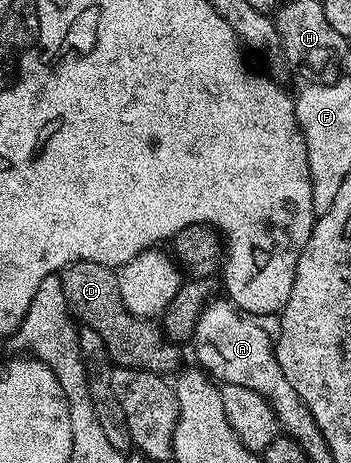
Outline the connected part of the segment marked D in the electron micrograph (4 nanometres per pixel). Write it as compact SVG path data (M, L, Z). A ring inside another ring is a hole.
M77 260L62 269L60 275L64 286L64 298L71 313L85 327L96 330L96 334L104 338L104 346L117 367L143 368L146 372L159 374L179 371L179 345L168 340L154 320L139 320L124 306L115 269L105 268L96 262Z

